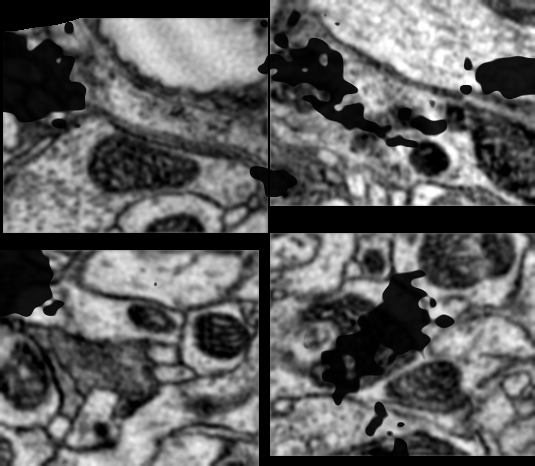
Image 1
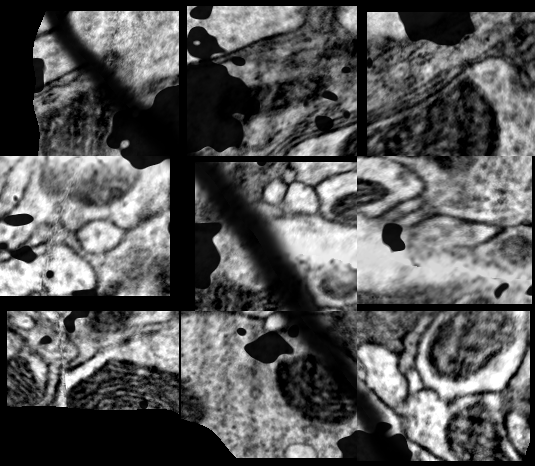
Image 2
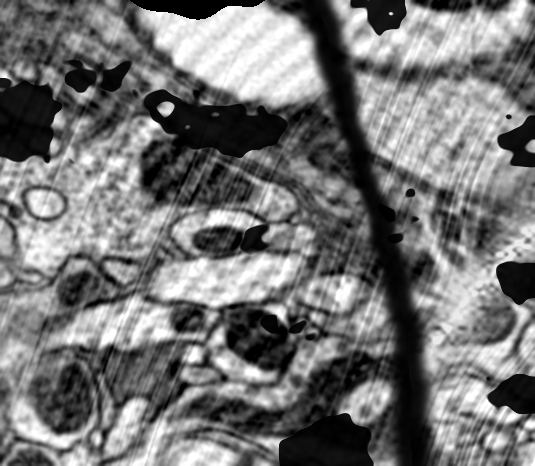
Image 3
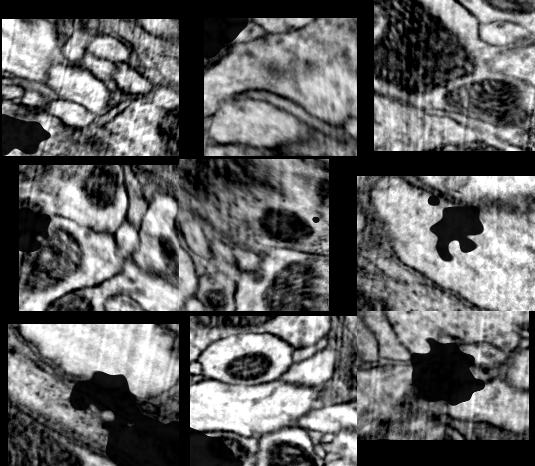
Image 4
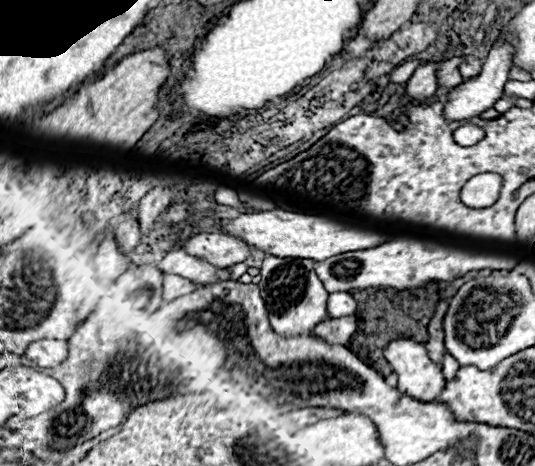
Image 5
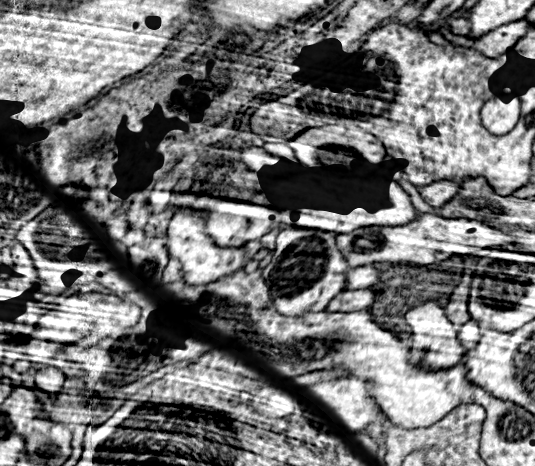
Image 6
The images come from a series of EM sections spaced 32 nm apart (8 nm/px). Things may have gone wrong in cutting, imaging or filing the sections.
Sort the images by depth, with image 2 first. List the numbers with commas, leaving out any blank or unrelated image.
2, 5, 3, 6, 1, 4

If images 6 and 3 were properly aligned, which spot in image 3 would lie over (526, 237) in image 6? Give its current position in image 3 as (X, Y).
(39, 341)

